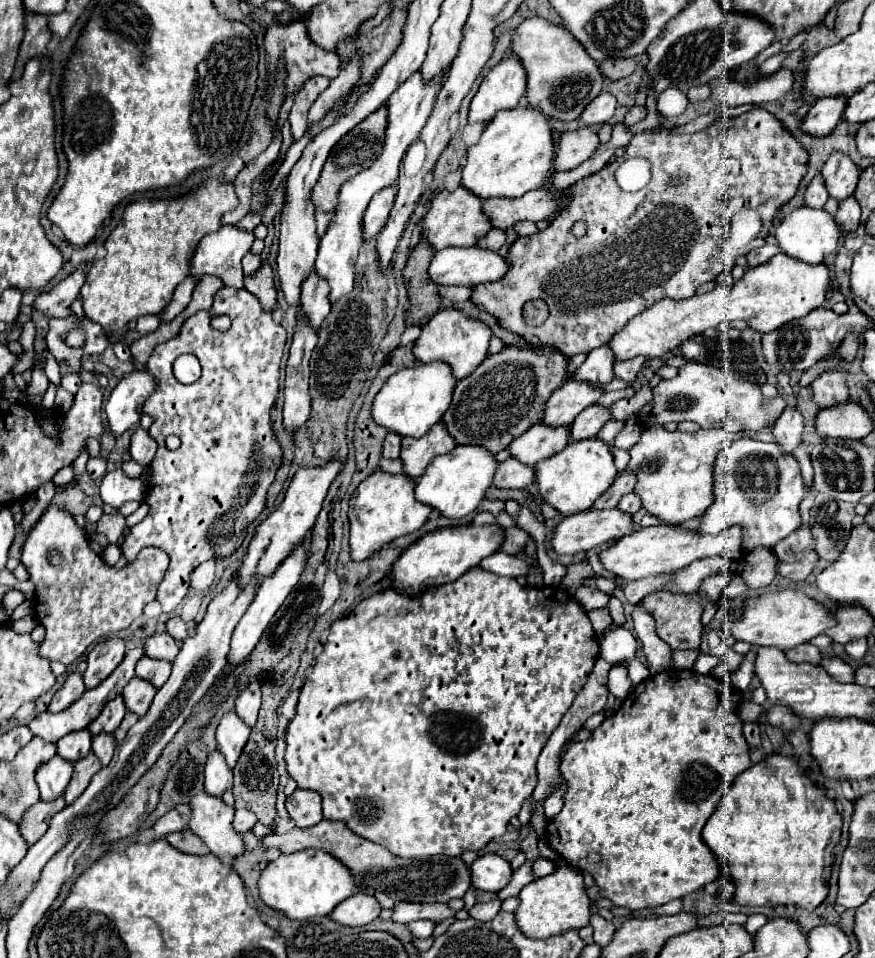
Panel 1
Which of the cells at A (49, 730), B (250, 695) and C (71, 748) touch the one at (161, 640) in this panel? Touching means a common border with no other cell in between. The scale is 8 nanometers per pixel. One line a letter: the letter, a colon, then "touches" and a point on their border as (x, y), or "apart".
A: touches (143, 648)
B: apart
C: apart

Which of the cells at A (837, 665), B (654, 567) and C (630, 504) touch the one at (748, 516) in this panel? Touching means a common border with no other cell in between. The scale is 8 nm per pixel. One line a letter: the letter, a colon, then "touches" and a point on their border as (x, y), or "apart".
A: apart
B: touches (726, 528)
C: apart

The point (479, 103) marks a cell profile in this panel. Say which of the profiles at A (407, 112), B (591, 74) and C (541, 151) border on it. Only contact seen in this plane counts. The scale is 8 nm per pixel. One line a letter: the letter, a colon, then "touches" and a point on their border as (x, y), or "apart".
A: apart
B: touches (525, 71)
C: touches (502, 110)

